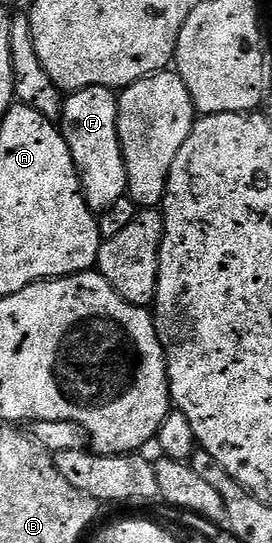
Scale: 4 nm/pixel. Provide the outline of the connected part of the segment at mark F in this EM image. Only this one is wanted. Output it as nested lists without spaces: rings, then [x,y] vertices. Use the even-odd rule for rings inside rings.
[[[94,86],[81,92],[71,93],[65,99],[64,112],[58,121],[60,132],[66,138],[66,146],[70,146],[70,154],[74,158],[74,166],[78,170],[80,185],[84,191],[90,210],[97,214],[110,210],[118,198],[128,194],[128,175],[126,162],[122,154],[122,146],[118,138],[118,96],[113,89]]]

